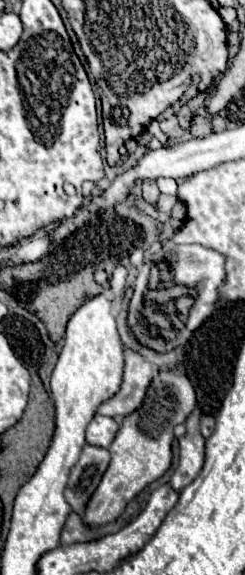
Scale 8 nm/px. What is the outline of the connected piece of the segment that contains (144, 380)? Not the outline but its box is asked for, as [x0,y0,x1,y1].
[98,351,154,417]

